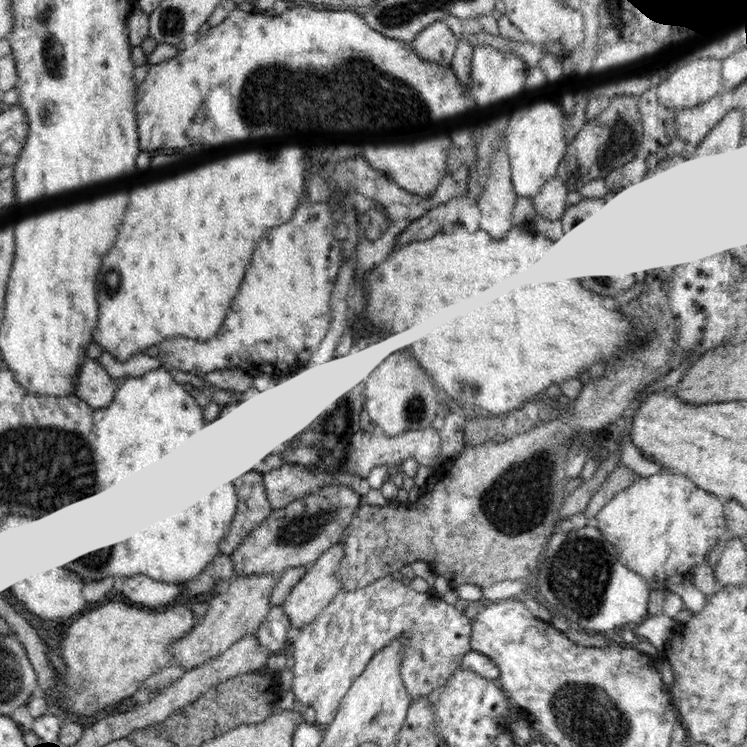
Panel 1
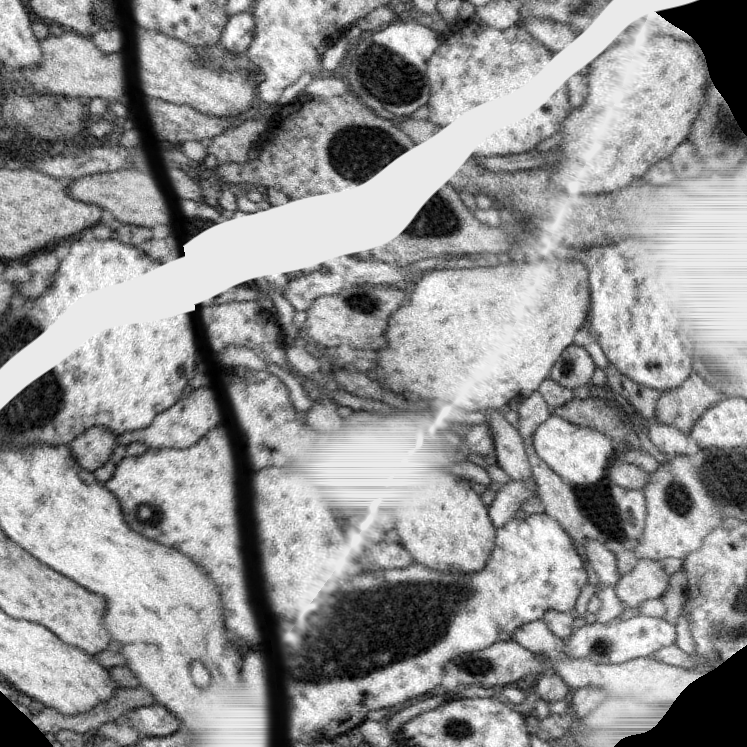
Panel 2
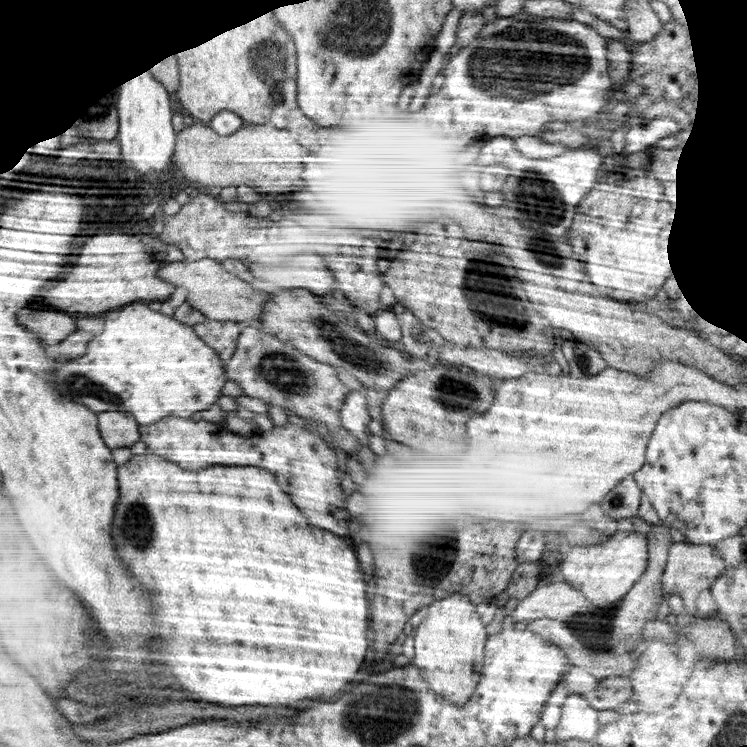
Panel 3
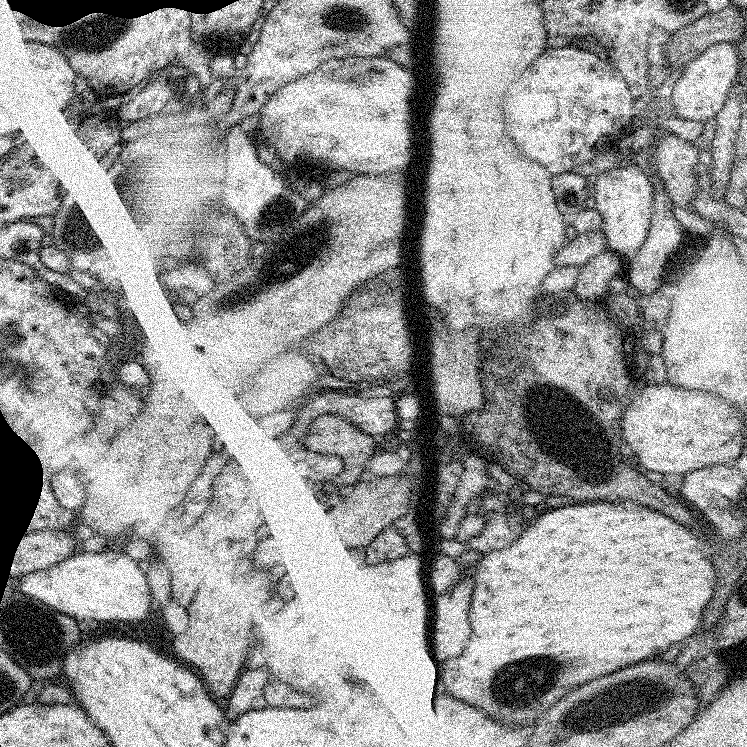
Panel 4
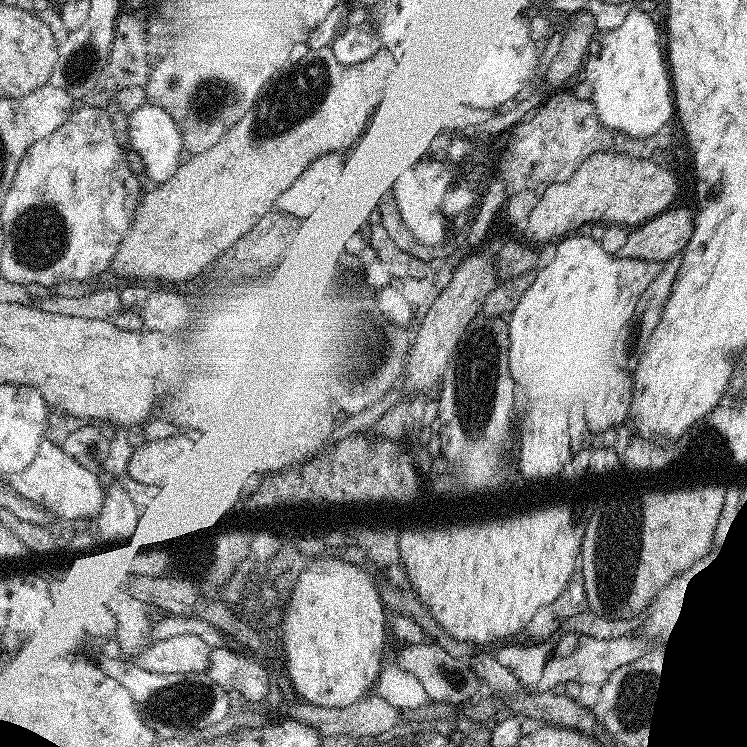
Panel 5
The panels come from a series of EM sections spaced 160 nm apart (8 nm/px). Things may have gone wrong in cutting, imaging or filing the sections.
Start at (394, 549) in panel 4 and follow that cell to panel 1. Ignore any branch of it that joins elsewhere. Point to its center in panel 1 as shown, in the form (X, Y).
(252, 506)

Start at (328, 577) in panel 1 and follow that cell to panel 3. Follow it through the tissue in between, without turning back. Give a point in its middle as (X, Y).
(305, 270)

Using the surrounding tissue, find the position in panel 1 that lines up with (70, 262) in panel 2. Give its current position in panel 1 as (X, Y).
(158, 570)

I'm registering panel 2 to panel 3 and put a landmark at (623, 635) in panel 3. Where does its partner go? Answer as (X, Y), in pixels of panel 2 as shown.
(627, 500)

